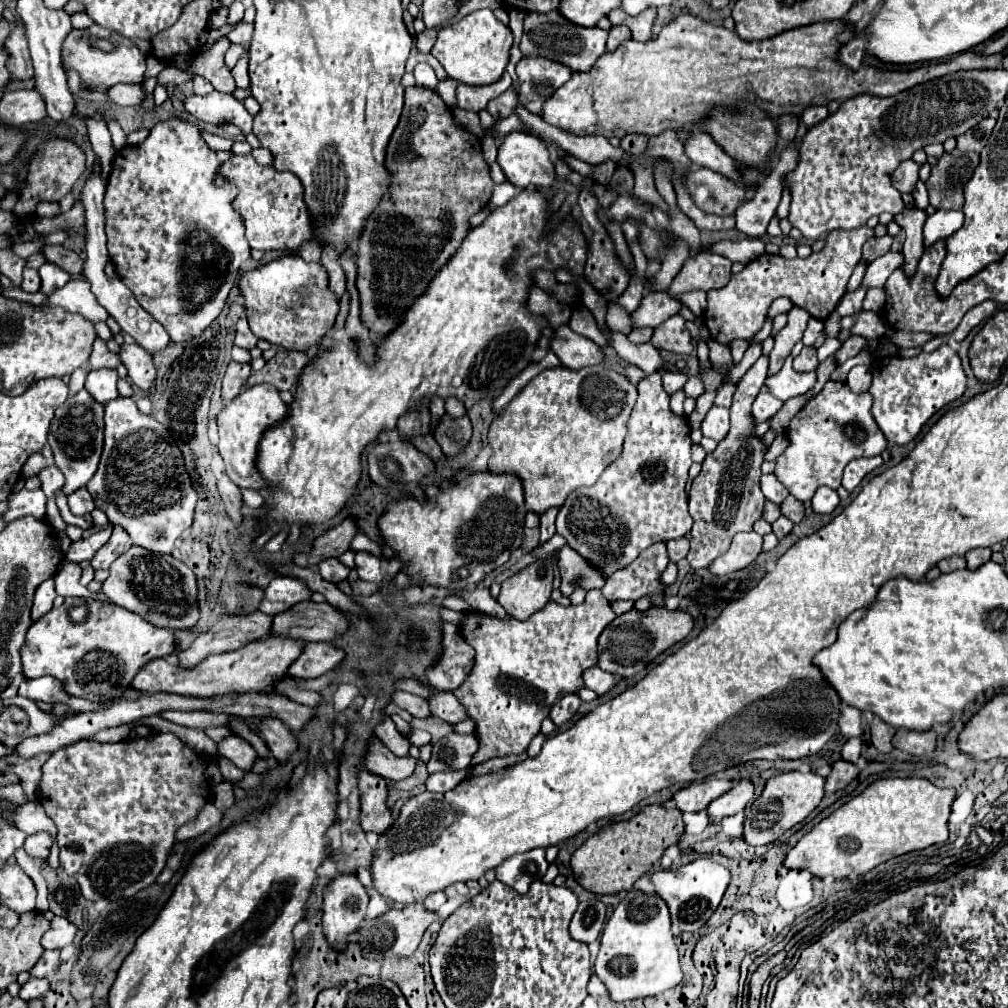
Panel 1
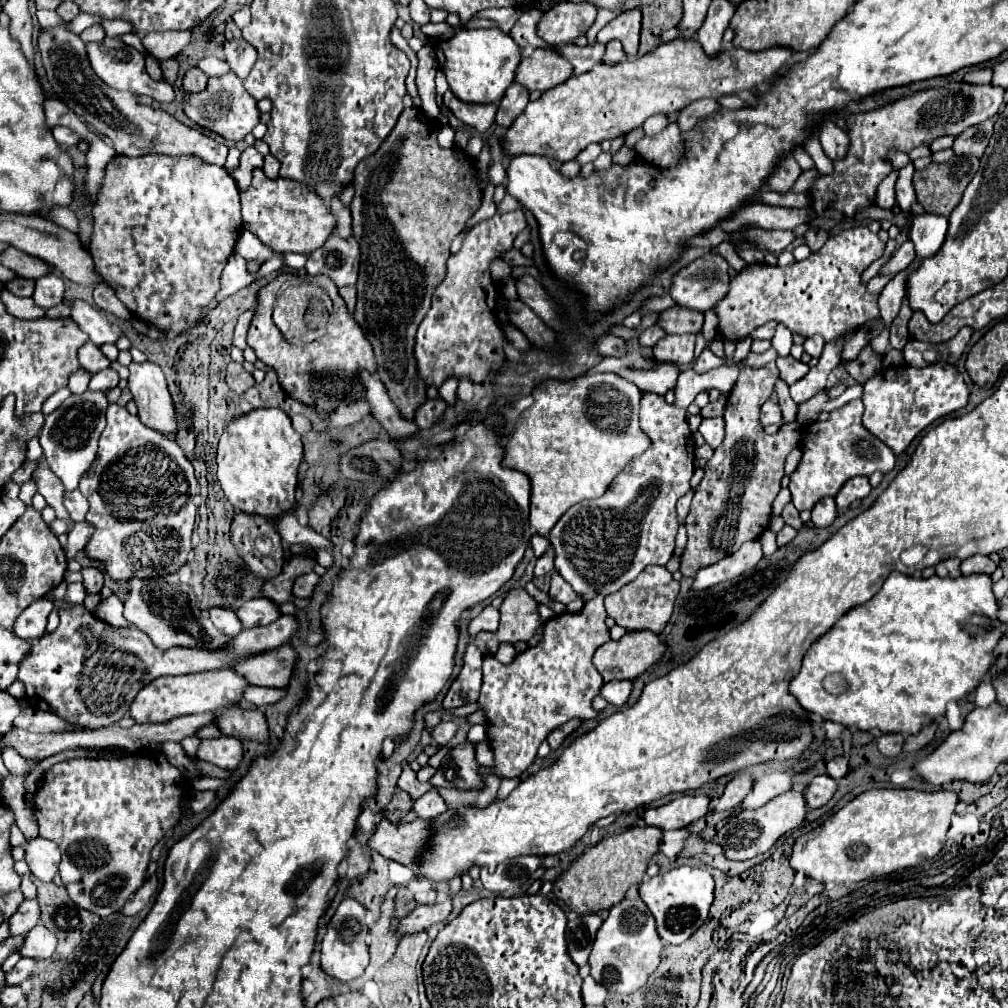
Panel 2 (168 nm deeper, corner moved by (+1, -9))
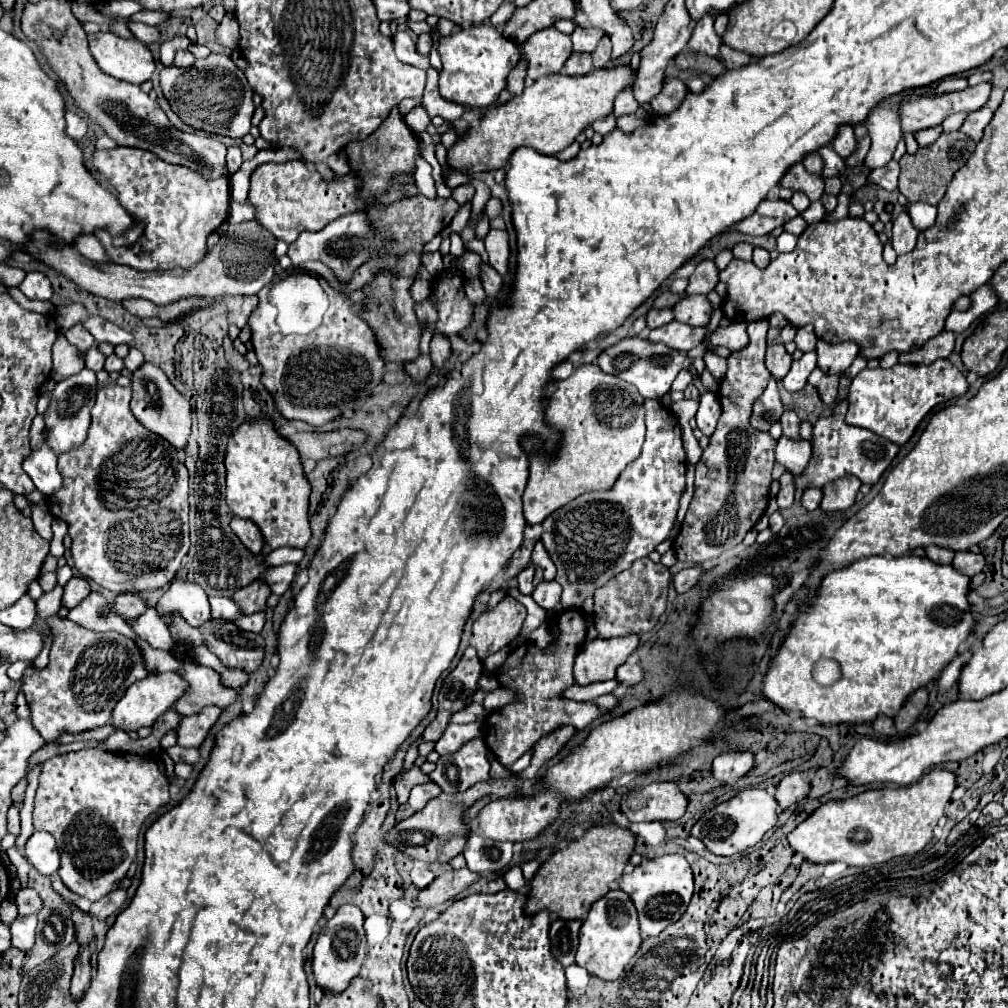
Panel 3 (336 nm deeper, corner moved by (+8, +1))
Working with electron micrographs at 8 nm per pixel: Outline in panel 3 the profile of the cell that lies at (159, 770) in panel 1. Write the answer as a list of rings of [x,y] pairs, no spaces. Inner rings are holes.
[[[87,748],[79,752],[67,752],[53,756],[43,764],[39,788],[35,794],[33,826],[45,830],[57,840],[61,854],[59,876],[71,892],[89,898],[91,902],[117,890],[125,880],[127,870],[137,854],[137,838],[145,820],[169,802],[169,780],[159,770],[159,764],[151,756],[137,756],[127,752],[105,752],[101,748]]]

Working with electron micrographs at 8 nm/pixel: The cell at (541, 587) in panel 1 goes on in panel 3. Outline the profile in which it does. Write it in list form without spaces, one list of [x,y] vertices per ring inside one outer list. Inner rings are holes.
[[[505,596],[495,608],[487,610],[473,622],[473,642],[477,656],[485,660],[489,654],[511,644],[521,630],[527,610],[521,602]]]

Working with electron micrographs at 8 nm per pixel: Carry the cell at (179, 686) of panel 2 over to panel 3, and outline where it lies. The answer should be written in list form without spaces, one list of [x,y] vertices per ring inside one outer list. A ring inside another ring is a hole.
[[[163,672],[163,674],[149,674],[143,680],[137,680],[133,686],[127,688],[125,696],[117,702],[113,710],[113,726],[119,730],[139,730],[141,726],[153,726],[157,718],[161,718],[169,708],[175,706],[177,698],[187,692],[187,682],[177,672]]]

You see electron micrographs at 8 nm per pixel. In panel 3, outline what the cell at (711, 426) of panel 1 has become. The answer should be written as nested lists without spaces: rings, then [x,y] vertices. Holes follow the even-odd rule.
[[[705,392],[699,400],[699,410],[695,414],[697,418],[697,428],[705,434],[705,436],[711,436],[715,426],[717,426],[717,420],[721,416],[721,406],[717,402],[717,396],[713,392]]]

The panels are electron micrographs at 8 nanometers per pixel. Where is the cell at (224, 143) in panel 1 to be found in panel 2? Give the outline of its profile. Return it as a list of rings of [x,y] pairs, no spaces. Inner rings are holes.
[[[58,24],[50,30],[42,30],[38,36],[38,48],[46,68],[48,82],[52,84],[58,98],[74,110],[88,126],[96,128],[100,134],[108,136],[114,144],[116,154],[122,156],[146,156],[146,154],[166,154],[166,156],[196,156],[206,164],[224,166],[228,148],[202,132],[178,122],[164,110],[154,110],[152,106],[140,104],[138,94],[114,90],[104,84],[90,66],[86,46],[78,34],[70,32],[66,24]]]

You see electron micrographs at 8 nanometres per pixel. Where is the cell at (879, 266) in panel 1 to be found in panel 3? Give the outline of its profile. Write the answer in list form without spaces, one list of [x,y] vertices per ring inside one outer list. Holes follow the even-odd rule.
[[[901,212],[897,220],[893,220],[893,236],[891,236],[891,244],[893,250],[897,254],[907,254],[915,248],[919,232],[915,230],[915,226],[909,222],[907,212]]]

